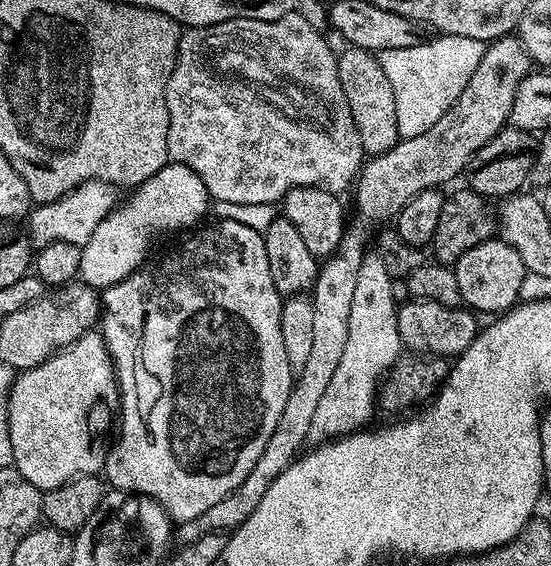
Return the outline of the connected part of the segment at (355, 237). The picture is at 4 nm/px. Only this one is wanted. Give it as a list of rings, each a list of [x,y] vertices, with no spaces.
[[[346,228],[336,253],[320,266],[311,290],[315,307],[315,332],[311,352],[307,363],[303,363],[301,370],[296,372],[293,390],[287,395],[287,403],[283,403],[283,415],[279,415],[279,423],[275,423],[275,431],[271,431],[271,439],[267,439],[267,447],[263,447],[259,463],[255,463],[251,475],[247,475],[247,479],[243,479],[243,483],[239,483],[235,491],[223,495],[223,499],[219,499],[219,503],[215,503],[208,511],[203,511],[203,515],[195,515],[195,519],[187,519],[176,526],[175,541],[178,546],[195,543],[195,539],[208,533],[224,534],[238,529],[247,519],[247,515],[251,515],[251,511],[259,507],[259,499],[267,495],[267,487],[271,487],[271,483],[275,483],[275,479],[279,479],[283,470],[298,456],[301,443],[306,442],[315,407],[343,356],[343,347],[347,343],[347,323],[351,320],[351,295],[355,295],[355,279],[365,258],[365,244],[368,241],[367,230]]]

